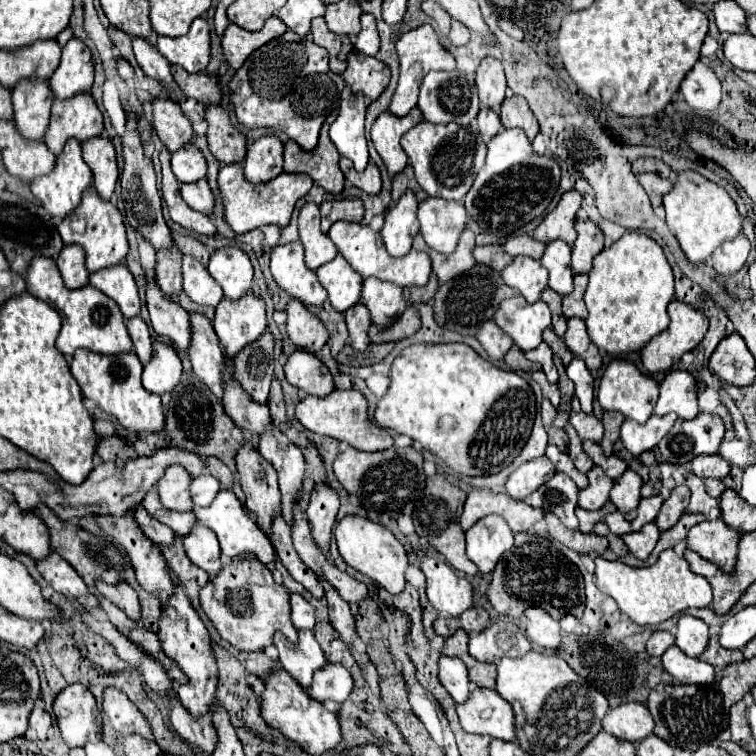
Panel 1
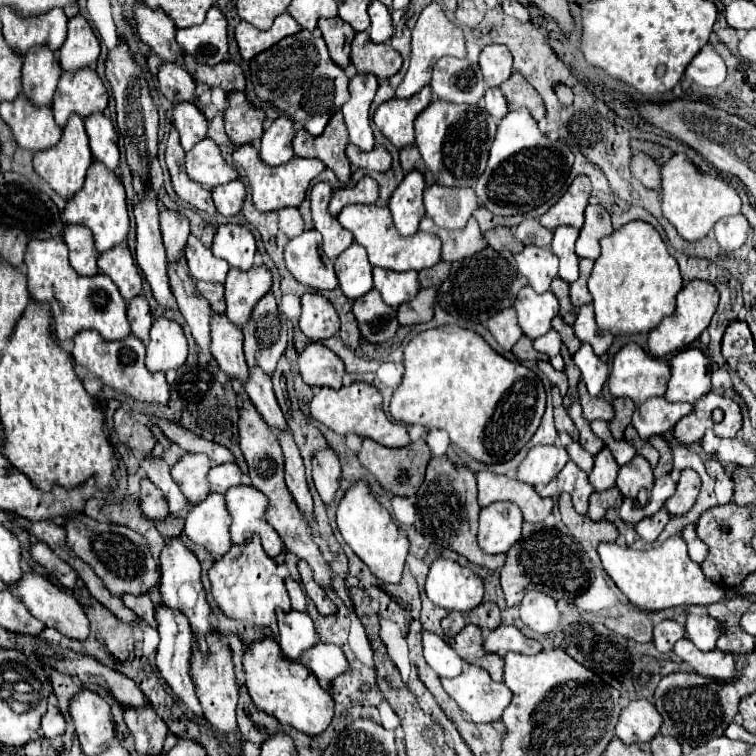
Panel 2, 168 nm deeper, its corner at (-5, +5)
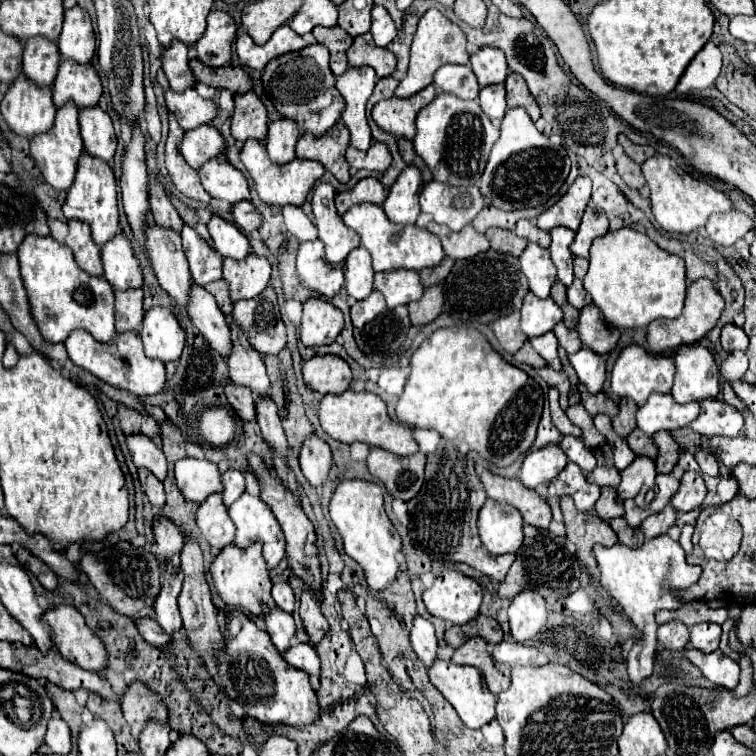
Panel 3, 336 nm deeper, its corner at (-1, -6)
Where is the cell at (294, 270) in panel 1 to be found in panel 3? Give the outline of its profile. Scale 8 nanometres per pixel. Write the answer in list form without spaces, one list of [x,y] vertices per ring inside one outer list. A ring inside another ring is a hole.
[[[303,242],[297,252],[297,274],[305,286],[325,298],[333,298],[341,290],[341,266],[327,264],[323,256],[323,242]]]

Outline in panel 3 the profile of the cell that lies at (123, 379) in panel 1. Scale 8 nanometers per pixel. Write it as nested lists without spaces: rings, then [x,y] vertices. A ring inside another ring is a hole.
[[[75,330],[65,340],[65,346],[67,346],[69,358],[77,366],[89,370],[103,382],[107,382],[115,388],[127,390],[139,398],[153,396],[153,394],[161,392],[165,386],[165,364],[161,360],[149,360],[149,356],[143,352],[143,344],[141,344],[137,332],[123,332],[123,334],[117,332],[113,336],[113,340],[109,340],[107,344],[101,344],[87,330]]]

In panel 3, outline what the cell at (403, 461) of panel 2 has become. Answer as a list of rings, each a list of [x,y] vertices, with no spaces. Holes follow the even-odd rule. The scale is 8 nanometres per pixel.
[[[375,446],[371,448],[367,466],[369,466],[369,472],[385,484],[387,492],[393,498],[401,498],[407,502],[419,492],[423,484],[425,454],[417,452],[401,458]]]

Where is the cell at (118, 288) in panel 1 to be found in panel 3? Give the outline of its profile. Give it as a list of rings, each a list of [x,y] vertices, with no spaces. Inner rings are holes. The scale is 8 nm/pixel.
[[[121,232],[115,240],[109,240],[103,246],[103,268],[105,278],[115,290],[129,290],[139,288],[143,284],[143,270],[141,262],[129,242],[129,238]]]

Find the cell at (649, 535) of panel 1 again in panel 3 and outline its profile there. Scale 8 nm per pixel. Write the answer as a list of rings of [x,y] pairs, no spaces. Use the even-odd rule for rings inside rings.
[[[667,504],[667,508],[663,508],[663,512],[655,514],[655,516],[649,516],[641,528],[643,528],[643,534],[645,538],[655,538],[655,536],[661,536],[665,534],[673,524],[675,524],[675,518],[677,518],[677,512],[671,504]]]

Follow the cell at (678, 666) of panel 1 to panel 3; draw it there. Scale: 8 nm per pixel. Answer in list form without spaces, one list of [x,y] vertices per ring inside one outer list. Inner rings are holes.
[[[687,650],[685,656],[703,672],[707,680],[711,680],[717,686],[723,686],[727,690],[733,690],[739,682],[739,664],[725,656],[721,650],[715,650],[711,654],[699,652],[699,650]]]

